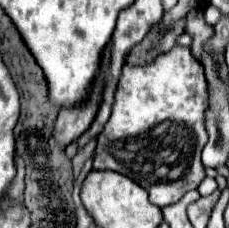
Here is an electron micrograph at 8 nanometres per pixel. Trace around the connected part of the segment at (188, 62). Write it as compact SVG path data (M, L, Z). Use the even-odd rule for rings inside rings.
M175 46L173 50L159 54L153 62L133 66L125 64L123 74L115 92L115 104L111 110L111 118L105 124L103 132L97 136L97 150L93 168L95 170L115 170L123 176L129 176L141 188L149 192L149 200L163 208L179 202L185 192L195 190L205 178L205 166L201 162L201 150L207 144L205 132L205 112L207 108L207 82L203 76L203 66L189 48ZM161 182L163 188L155 188Z

